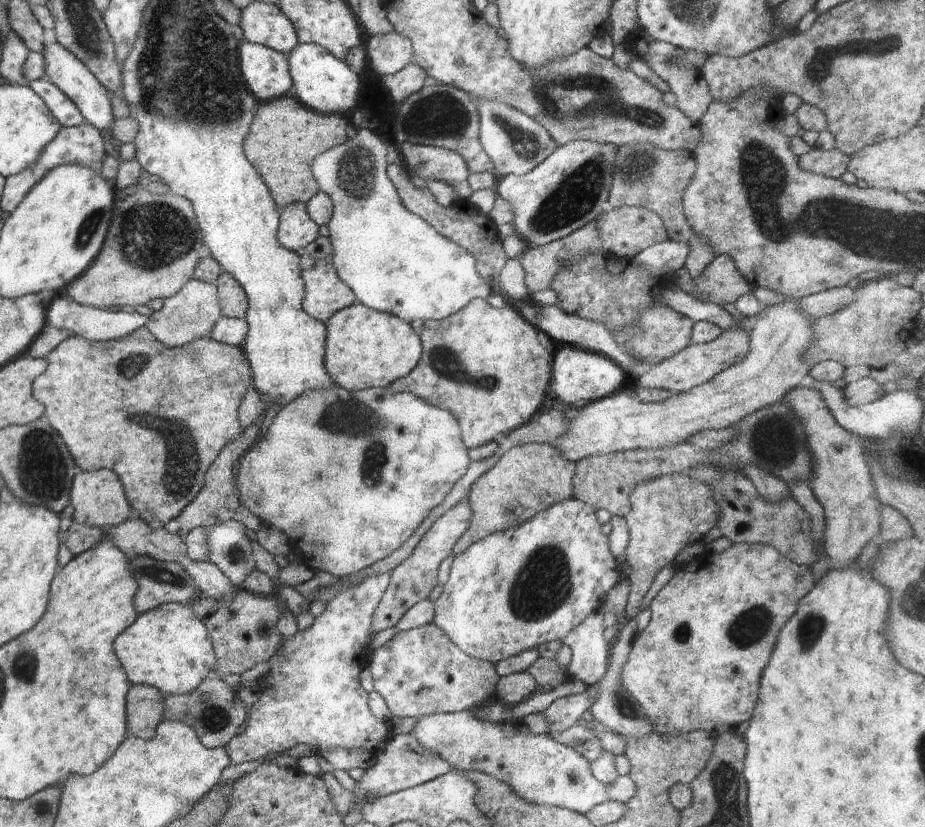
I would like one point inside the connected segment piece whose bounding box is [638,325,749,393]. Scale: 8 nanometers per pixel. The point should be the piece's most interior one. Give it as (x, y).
(698, 363)

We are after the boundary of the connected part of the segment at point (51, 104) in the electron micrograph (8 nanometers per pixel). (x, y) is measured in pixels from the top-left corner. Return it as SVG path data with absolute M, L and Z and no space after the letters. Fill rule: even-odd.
M48 78L36 79L27 84L47 103L52 116L64 127L82 124L85 118L78 107Z

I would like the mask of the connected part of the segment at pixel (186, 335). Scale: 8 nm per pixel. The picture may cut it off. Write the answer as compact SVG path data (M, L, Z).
M192 277L174 296L163 299L160 310L153 311L145 327L162 344L180 346L192 339L209 337L213 324L222 317L217 286Z

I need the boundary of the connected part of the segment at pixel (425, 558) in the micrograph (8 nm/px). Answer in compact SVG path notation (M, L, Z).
M460 501L432 522L429 530L422 536L412 553L402 563L391 570L389 585L386 587L373 614L373 635L386 628L392 628L409 610L430 596L438 584L437 575L442 561L452 555L452 547L470 526L473 510L464 501Z

